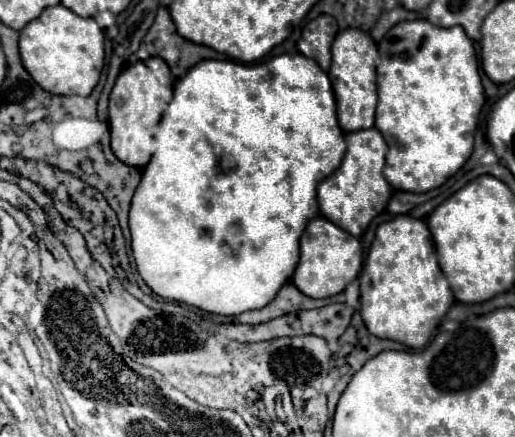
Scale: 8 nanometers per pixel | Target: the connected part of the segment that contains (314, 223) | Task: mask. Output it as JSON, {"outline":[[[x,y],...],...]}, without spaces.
{"outline":[[[318,216],[308,222],[300,238],[300,262],[292,276],[294,286],[310,298],[330,298],[340,294],[362,270],[362,246],[358,238],[346,234],[342,228],[334,226],[330,220]]]}

